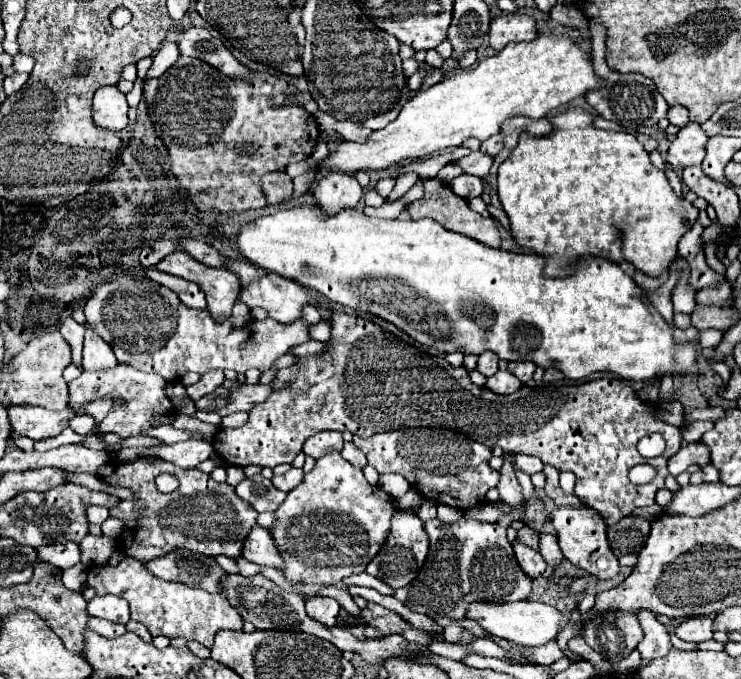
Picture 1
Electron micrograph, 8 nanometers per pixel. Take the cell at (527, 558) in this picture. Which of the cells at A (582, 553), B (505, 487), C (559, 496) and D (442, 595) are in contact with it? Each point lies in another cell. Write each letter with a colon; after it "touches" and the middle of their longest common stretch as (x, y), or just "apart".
A: apart
B: apart
C: apart
D: touches (519, 563)

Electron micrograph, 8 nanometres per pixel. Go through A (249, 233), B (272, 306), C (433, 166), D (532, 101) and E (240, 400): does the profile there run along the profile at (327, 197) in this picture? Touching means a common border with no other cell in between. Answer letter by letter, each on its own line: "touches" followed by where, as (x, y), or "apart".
A: touches (335, 211)
B: apart
C: apart
D: touches (338, 173)
E: apart

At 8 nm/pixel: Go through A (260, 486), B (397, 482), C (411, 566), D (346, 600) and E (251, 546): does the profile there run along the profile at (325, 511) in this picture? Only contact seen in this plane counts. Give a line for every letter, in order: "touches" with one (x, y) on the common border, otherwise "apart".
A: touches (282, 502)
B: touches (386, 492)
C: touches (382, 542)
D: touches (331, 585)
E: touches (276, 548)

